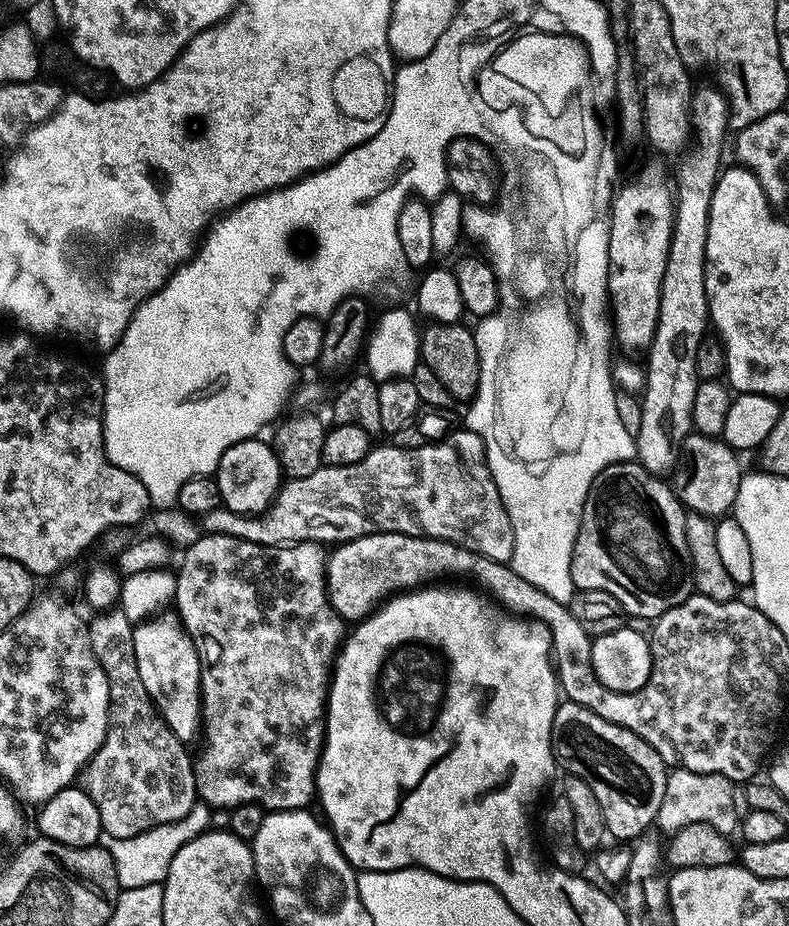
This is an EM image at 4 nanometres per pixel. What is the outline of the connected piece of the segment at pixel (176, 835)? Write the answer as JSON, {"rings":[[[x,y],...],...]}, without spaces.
{"rings":[[[197,802],[189,814],[179,819],[178,822],[154,827],[140,835],[120,839],[103,833],[100,846],[114,858],[116,880],[119,881],[121,889],[163,883],[165,877],[168,876],[170,862],[173,861],[178,850],[186,842],[192,841],[194,837],[200,836],[209,829],[210,814],[212,814],[212,810],[209,805]]]}

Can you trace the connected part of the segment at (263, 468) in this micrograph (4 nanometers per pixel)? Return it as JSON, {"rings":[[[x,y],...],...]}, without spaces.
{"rings":[[[253,438],[230,446],[230,450],[222,454],[214,473],[221,505],[239,516],[255,516],[267,512],[282,487],[280,463],[273,445],[263,444],[262,441],[263,439]]]}

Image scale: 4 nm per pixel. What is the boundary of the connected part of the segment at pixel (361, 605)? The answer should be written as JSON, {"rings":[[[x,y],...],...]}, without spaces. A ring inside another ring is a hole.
{"rings":[[[375,532],[333,547],[326,560],[332,606],[348,622],[363,621],[370,610],[393,594],[427,585],[435,581],[432,580],[435,576],[452,576],[455,572],[473,572],[497,596],[495,599],[513,613],[531,614],[548,624],[554,618],[564,617],[567,612],[565,605],[530,586],[530,582],[526,582],[526,578],[522,578],[508,564],[487,560],[477,552],[445,540],[429,540],[426,536],[407,536],[397,532]]]}

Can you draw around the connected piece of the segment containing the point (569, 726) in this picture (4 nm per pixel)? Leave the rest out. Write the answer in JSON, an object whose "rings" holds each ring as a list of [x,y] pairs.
{"rings":[[[565,699],[557,703],[554,714],[552,755],[562,765],[563,771],[565,768],[568,776],[577,776],[579,780],[586,782],[586,786],[590,786],[590,790],[594,790],[594,798],[598,798],[598,806],[602,806],[602,814],[606,818],[608,836],[614,838],[613,841],[635,841],[655,825],[656,815],[662,806],[662,798],[666,794],[669,769],[666,767],[664,757],[638,734],[622,726],[614,726],[614,722],[606,722],[606,718],[598,718],[596,712],[586,710],[574,701]]]}

